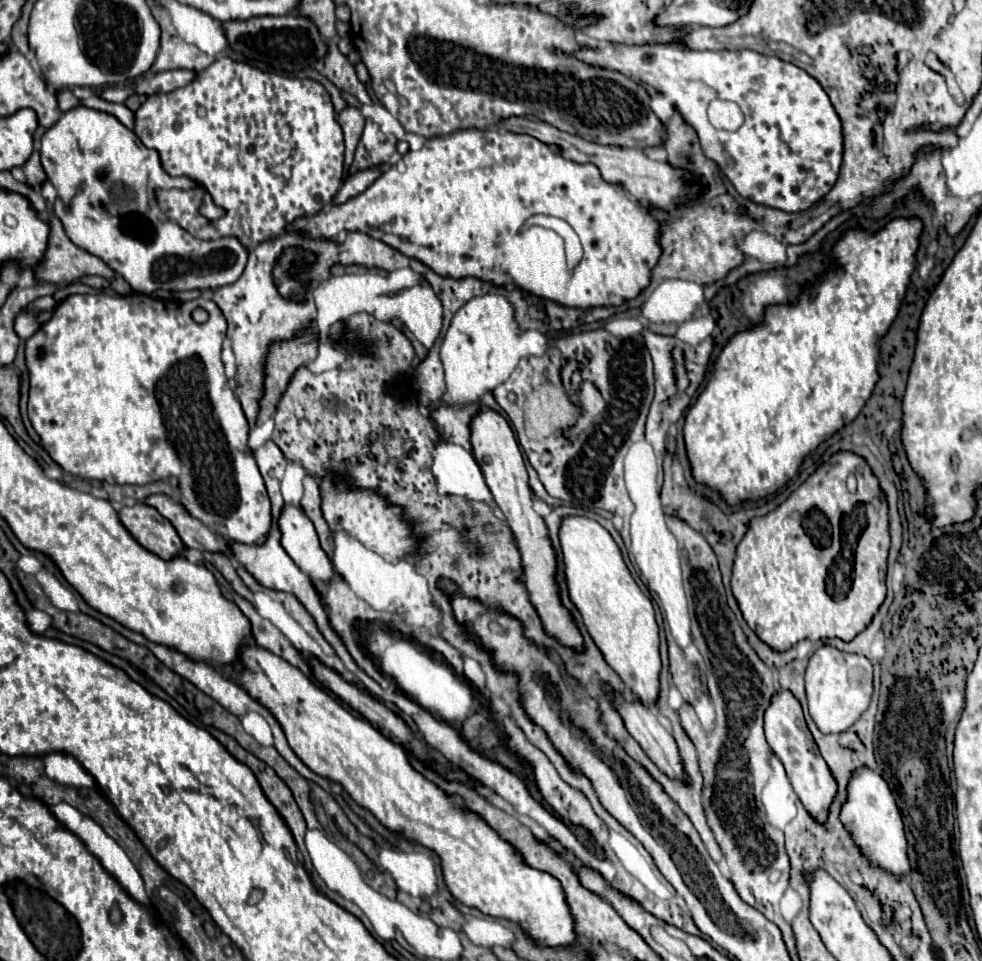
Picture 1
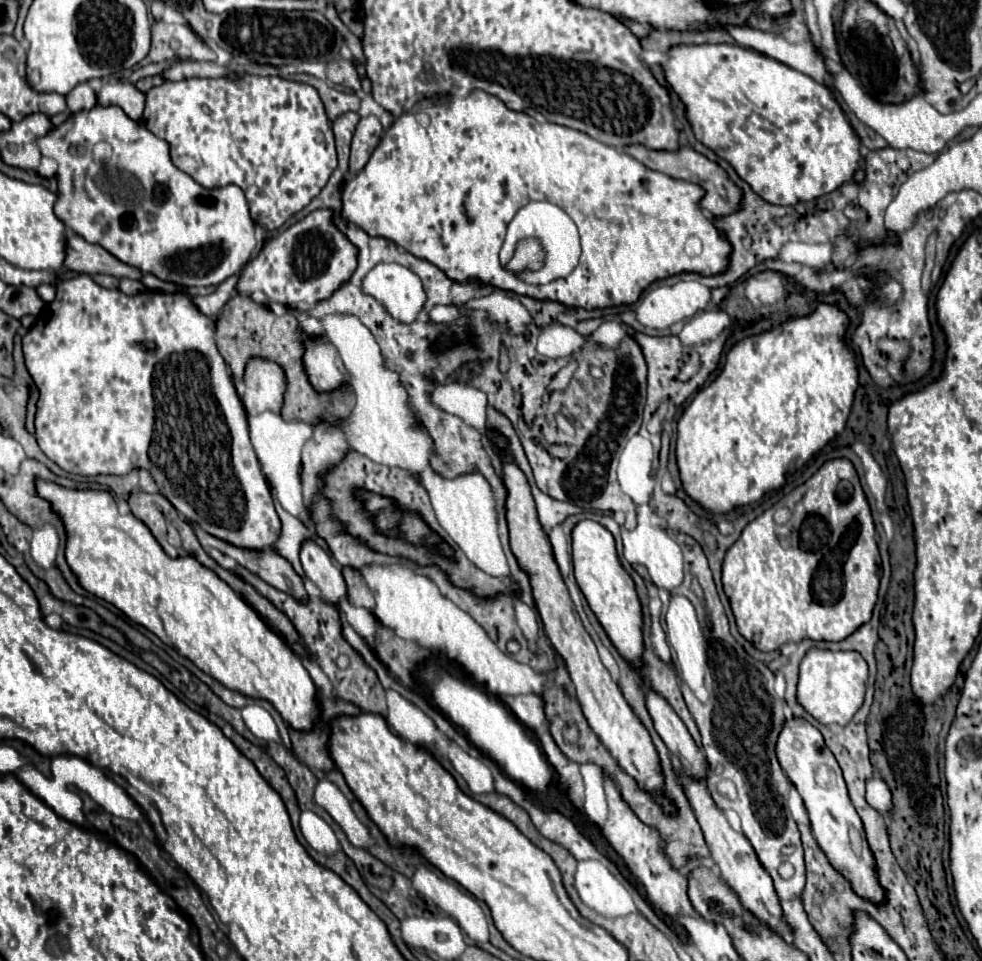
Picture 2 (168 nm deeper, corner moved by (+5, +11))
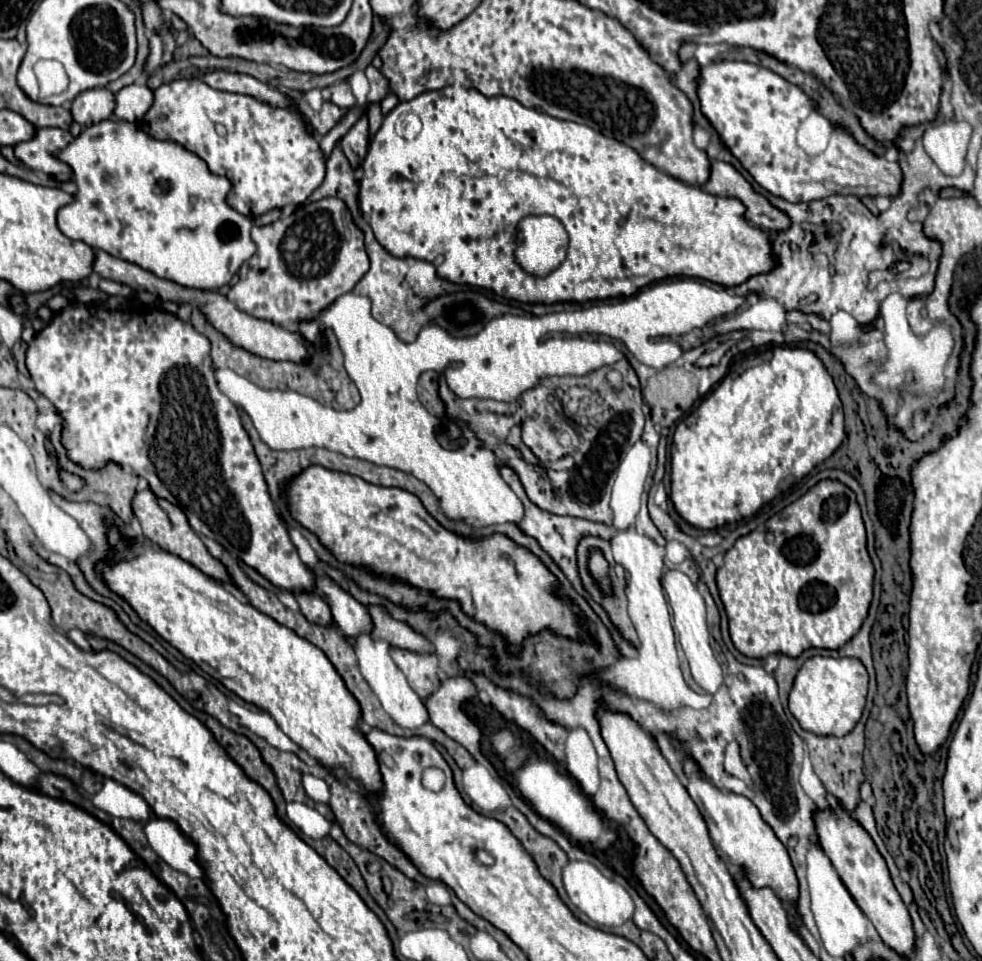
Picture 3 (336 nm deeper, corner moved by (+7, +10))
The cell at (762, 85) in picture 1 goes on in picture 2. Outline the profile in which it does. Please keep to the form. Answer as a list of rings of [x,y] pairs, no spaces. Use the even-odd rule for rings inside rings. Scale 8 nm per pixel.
[[[679,45],[679,47],[669,49],[669,61],[663,63],[663,71],[665,71],[665,77],[671,85],[671,89],[683,99],[683,103],[687,107],[687,119],[693,127],[695,137],[705,147],[713,149],[719,157],[729,161],[733,165],[733,169],[737,171],[737,175],[741,179],[745,179],[757,195],[761,195],[765,201],[769,201],[773,205],[795,205],[799,201],[811,201],[815,197],[831,193],[839,185],[851,181],[855,171],[861,167],[861,163],[865,159],[863,157],[863,143],[861,143],[859,135],[855,133],[853,125],[849,123],[849,119],[845,117],[841,105],[831,95],[831,91],[827,91],[827,87],[823,83],[815,81],[813,77],[809,77],[809,75],[805,75],[805,73],[801,73],[801,71],[797,71],[797,69],[793,69],[793,67],[789,67],[777,59],[771,59],[767,55],[759,55],[759,53],[743,49],[739,45]]]

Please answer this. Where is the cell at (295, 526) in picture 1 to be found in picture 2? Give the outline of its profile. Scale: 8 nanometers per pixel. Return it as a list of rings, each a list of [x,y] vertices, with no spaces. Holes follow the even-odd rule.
[[[307,541],[301,549],[301,563],[303,563],[303,571],[305,571],[305,577],[321,591],[321,599],[327,601],[329,605],[339,605],[341,599],[347,599],[347,585],[345,585],[345,579],[341,579],[341,569],[331,561],[331,557],[319,547],[315,545],[313,541]]]

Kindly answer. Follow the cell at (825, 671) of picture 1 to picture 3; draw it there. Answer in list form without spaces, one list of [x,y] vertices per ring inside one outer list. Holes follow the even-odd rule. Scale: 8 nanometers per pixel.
[[[813,656],[805,660],[789,694],[789,710],[803,730],[819,736],[845,736],[859,722],[867,696],[867,670],[857,658]]]

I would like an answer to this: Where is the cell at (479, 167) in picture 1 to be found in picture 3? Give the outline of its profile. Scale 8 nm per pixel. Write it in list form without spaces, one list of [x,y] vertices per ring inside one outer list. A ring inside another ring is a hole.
[[[445,86],[441,90],[423,92],[409,102],[401,102],[383,118],[383,124],[377,130],[377,134],[373,136],[369,152],[367,152],[361,168],[363,168],[365,176],[359,180],[359,210],[363,212],[365,220],[373,228],[377,242],[381,246],[385,246],[385,250],[389,250],[391,254],[397,254],[399,258],[411,256],[417,260],[431,262],[437,270],[437,276],[443,280],[449,280],[453,284],[469,284],[469,286],[485,288],[503,298],[517,300],[517,302],[553,304],[553,302],[589,302],[589,300],[607,300],[607,298],[631,298],[643,286],[647,286],[655,280],[669,278],[669,276],[703,278],[703,280],[709,280],[709,282],[715,282],[715,284],[721,284],[727,288],[727,286],[737,286],[737,284],[745,282],[745,278],[749,278],[753,274],[769,272],[775,266],[775,262],[771,258],[769,232],[751,228],[745,222],[745,218],[743,218],[745,206],[741,206],[741,202],[737,202],[737,198],[723,198],[723,196],[703,192],[699,186],[685,184],[685,182],[657,170],[653,164],[639,158],[639,154],[633,148],[625,146],[613,138],[605,138],[603,134],[597,134],[595,130],[591,130],[585,124],[551,118],[533,108],[525,108],[517,100],[507,98],[507,96],[485,98],[477,90],[455,90],[453,86]],[[405,112],[415,112],[423,122],[421,134],[413,140],[405,140],[395,134],[395,120]],[[525,214],[553,214],[553,216],[561,218],[565,230],[569,232],[567,260],[553,274],[549,274],[545,278],[533,278],[533,276],[525,274],[521,268],[517,268],[517,264],[513,262],[511,236],[517,228],[517,222],[521,218],[525,218]]]

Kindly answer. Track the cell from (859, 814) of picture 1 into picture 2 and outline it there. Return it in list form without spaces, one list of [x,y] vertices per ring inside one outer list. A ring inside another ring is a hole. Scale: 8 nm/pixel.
[[[871,777],[867,781],[867,803],[871,807],[875,807],[877,811],[885,813],[885,815],[891,815],[891,791],[887,787],[887,783],[881,779],[881,777]]]

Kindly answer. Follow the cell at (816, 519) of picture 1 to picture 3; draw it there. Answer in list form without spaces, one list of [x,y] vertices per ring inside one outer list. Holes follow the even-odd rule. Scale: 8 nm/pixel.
[[[821,480],[797,502],[775,514],[765,524],[765,530],[753,530],[741,536],[733,548],[727,550],[723,566],[717,570],[717,586],[729,616],[731,640],[735,648],[749,658],[765,658],[773,652],[795,658],[807,648],[841,648],[857,634],[867,618],[873,574],[873,562],[867,552],[867,532],[855,492],[839,480]],[[765,532],[773,532],[773,542],[765,540]]]

